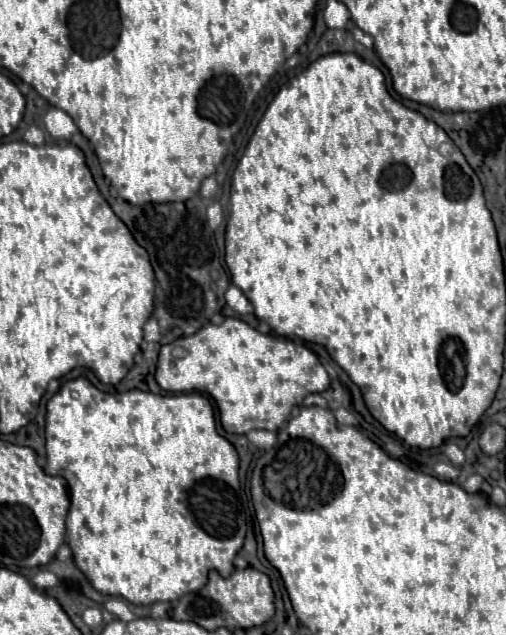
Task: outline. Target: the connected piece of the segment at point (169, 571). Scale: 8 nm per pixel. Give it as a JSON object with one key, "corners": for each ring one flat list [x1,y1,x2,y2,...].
{"corners":[[73,379,73,381,67,381,49,401,47,401,47,417,45,417,45,449,47,449,47,465,45,465,45,473,47,475,59,475,67,481,69,485,69,495,71,495,71,507,69,507,69,515,67,515,67,543,73,551,73,559,75,559,75,565,85,573,85,577,89,579,89,583,93,585,93,589,97,589,99,593,103,595,117,595,117,597,123,597,127,599,129,603,133,605,151,605,151,603,157,603,157,601,177,601,181,595,185,593,193,593,193,591,199,591,205,583,207,583,207,573,211,569,219,571,221,577,229,577,233,573,233,557,235,553,243,547,243,539,245,539,245,519,243,515,237,511,237,491,239,491,239,475,237,475,237,469,239,469,239,457,237,457,237,451,235,447,223,439,217,429,215,429,215,417,213,417,213,407,209,403,207,397,199,395,199,393,183,393,183,395,153,395,153,393,145,393,145,391,139,391,139,389,133,389,133,391,127,391,127,393,121,393,121,395,107,395,107,393,101,393,99,389,95,389,87,379]]}

